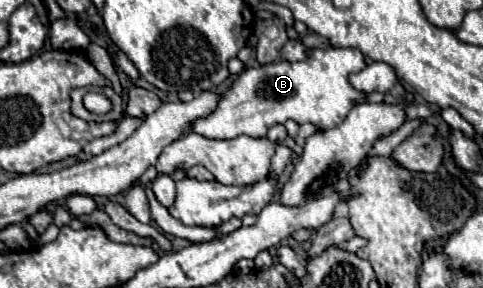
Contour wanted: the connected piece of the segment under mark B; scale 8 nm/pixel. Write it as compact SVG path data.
M330 48L312 50L306 60L264 64L258 68L246 68L232 86L220 96L218 106L204 118L190 124L188 132L200 134L210 140L232 140L236 136L266 136L274 124L294 120L298 124L314 124L318 130L330 130L338 126L354 104L364 102L366 94L350 86L348 74L360 72L366 66L362 52L356 48Z

